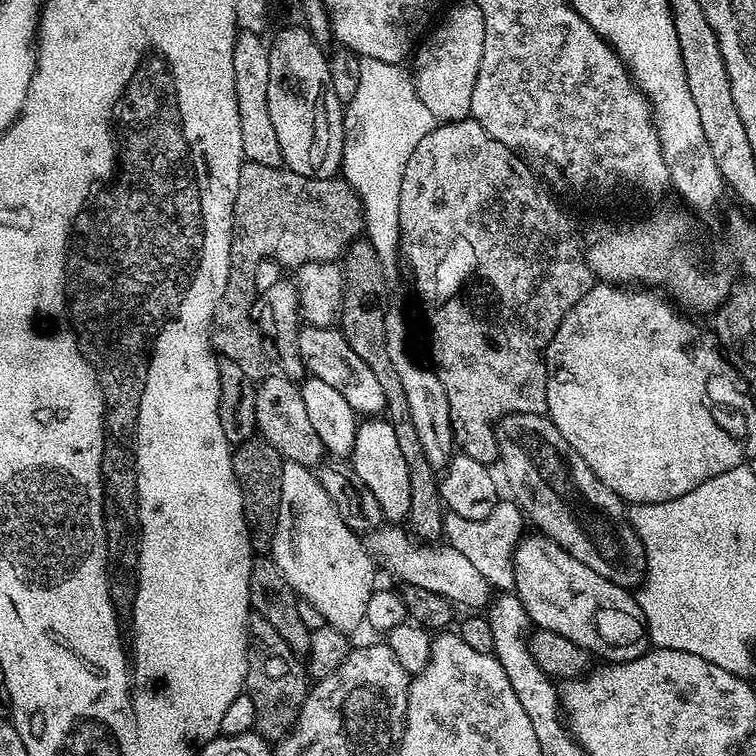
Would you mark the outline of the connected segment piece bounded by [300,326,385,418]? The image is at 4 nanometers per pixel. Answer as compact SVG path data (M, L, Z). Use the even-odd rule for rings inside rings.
M301 327L300 357L305 373L322 378L322 382L334 386L334 390L338 390L338 394L342 394L342 398L350 402L356 413L372 418L385 411L382 385L379 384L378 378L374 378L374 370L370 370L370 366L354 352L348 337L339 327Z

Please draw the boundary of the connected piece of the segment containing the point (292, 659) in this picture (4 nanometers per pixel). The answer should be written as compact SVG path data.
M253 619L248 645L246 695L254 702L255 731L272 742L283 740L296 724L309 687L310 677L305 661L292 652L290 646L286 646L286 638L282 638L282 634L278 634L270 622Z

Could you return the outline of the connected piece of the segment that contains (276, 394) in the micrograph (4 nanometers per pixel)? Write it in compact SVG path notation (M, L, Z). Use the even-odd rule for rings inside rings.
M269 374L259 381L256 391L256 427L259 435L274 450L278 450L285 461L294 464L316 466L326 453L318 430L306 415L306 402L302 402L299 387L283 374Z

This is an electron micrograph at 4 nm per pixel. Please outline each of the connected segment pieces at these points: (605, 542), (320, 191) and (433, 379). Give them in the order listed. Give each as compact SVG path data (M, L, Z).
M514 414L513 416L504 416L496 424L496 441L500 443L500 459L499 463L504 464L504 472L517 484L520 488L525 488L532 495L532 516L536 519L536 524L541 533L549 536L554 542L558 542L558 546L562 546L562 550L566 550L569 556L578 558L578 562L582 562L585 568L594 570L598 574L602 574L608 580L617 582L627 581L627 576L639 577L642 572L642 561L644 559L644 547L641 546L639 538L631 527L626 523L626 504L621 497L615 496L605 484L594 474L594 470L590 470L590 466L586 466L583 457L576 453L575 449L570 446L570 442L566 442L566 438L562 438L562 434L558 430L558 426L554 426L547 415L539 416L538 414Z
M244 163L240 167L238 194L232 207L233 257L249 260L255 266L260 260L276 260L288 270L302 267L306 262L336 262L361 239L365 231L364 207L355 189L343 178L315 180L292 172L286 166L262 166Z
M396 313L388 327L389 353L392 355L393 365L398 371L401 385L405 387L406 402L410 404L410 414L414 426L417 427L418 438L421 439L422 450L426 451L426 458L435 469L441 469L451 459L455 449L455 432L452 428L452 415L449 408L449 396L445 387L437 378L435 369L420 366L411 356L408 348L408 326L404 316Z

